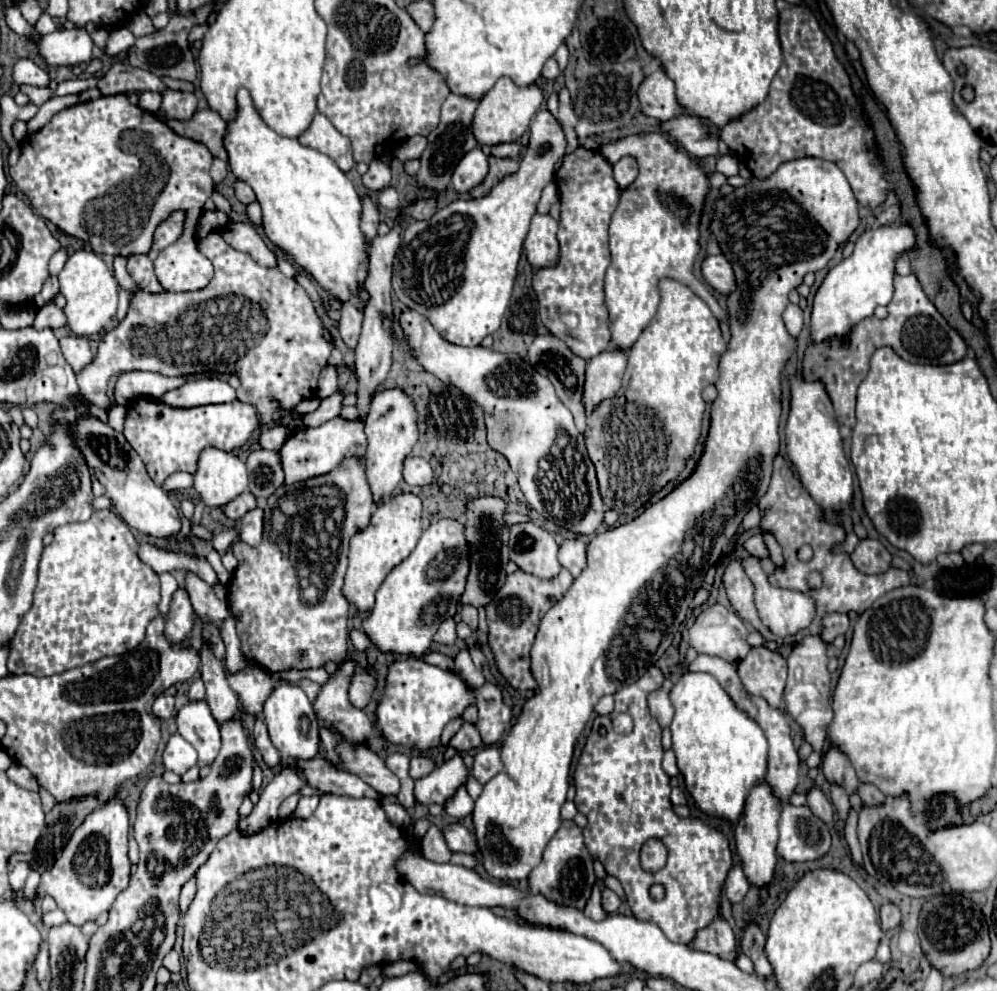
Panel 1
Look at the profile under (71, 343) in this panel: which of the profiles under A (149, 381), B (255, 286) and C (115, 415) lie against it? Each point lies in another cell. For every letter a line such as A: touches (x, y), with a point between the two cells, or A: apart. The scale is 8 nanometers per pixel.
A: apart
B: touches (88, 363)
C: apart

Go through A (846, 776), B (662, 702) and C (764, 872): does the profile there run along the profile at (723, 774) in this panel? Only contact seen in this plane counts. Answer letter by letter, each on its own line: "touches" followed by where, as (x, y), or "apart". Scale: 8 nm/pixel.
A: apart
B: touches (670, 699)
C: touches (746, 799)

